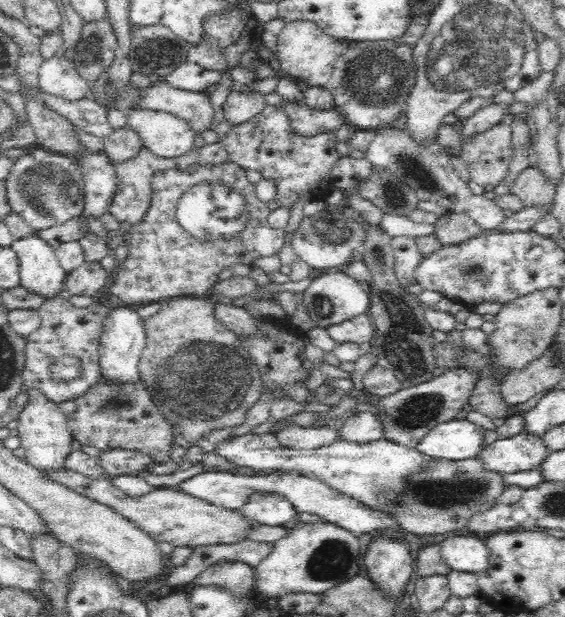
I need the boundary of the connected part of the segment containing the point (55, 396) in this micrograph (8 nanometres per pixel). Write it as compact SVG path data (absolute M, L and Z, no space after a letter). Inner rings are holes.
M58 297L45 299L38 308L41 318L39 327L26 337L25 364L22 378L24 387L35 387L48 400L60 404L65 400L83 395L93 384L102 380L99 365L99 336L104 319L110 310L98 301L86 308L72 305L69 300ZM60 356L73 356L82 363L80 376L69 381L52 379L50 364Z

